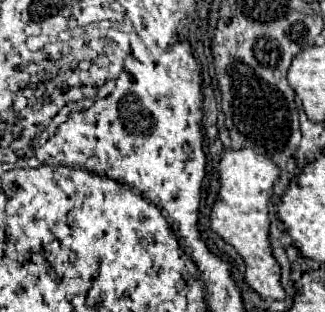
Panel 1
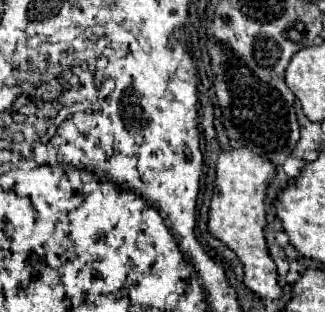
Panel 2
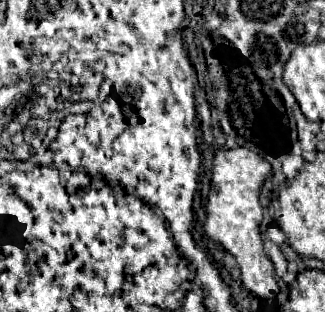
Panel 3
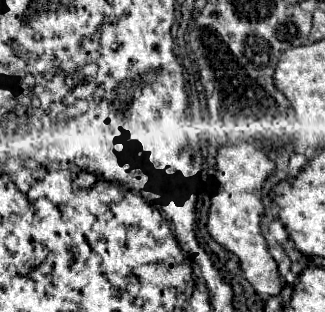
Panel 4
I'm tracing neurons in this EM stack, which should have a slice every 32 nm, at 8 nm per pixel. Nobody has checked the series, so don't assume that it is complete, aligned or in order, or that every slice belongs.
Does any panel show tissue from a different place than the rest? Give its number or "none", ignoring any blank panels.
none

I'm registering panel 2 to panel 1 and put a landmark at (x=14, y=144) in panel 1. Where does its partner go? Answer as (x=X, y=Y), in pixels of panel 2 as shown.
(x=14, y=144)

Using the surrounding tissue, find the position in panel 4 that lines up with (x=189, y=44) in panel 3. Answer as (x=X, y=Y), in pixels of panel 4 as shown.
(x=183, y=45)

